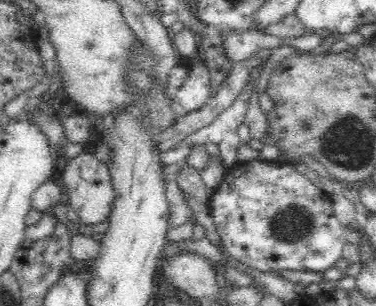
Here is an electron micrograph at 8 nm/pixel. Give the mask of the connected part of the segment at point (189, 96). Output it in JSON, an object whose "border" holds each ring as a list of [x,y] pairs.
{"border":[[[202,58],[191,67],[183,85],[177,89],[175,100],[183,106],[186,113],[201,109],[211,95],[209,71]]]}

